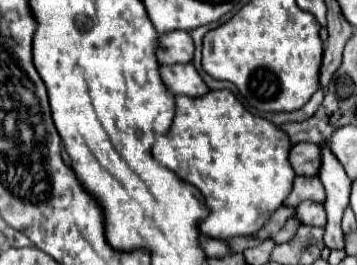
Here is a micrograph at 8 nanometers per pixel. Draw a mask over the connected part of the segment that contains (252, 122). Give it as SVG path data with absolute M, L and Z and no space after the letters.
M227 89L209 91L203 97L177 95L175 105L177 111L173 117L173 125L165 135L157 137L153 145L153 157L161 165L175 171L183 181L193 183L203 193L209 207L209 217L201 223L201 233L223 241L241 235L253 235L269 221L271 211L277 211L283 205L293 189L295 171L289 163L289 137L269 119L249 113Z

